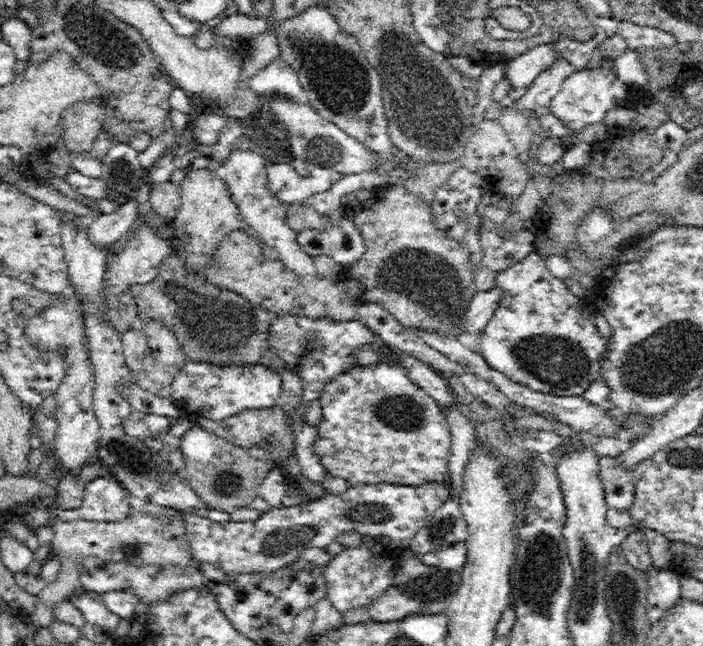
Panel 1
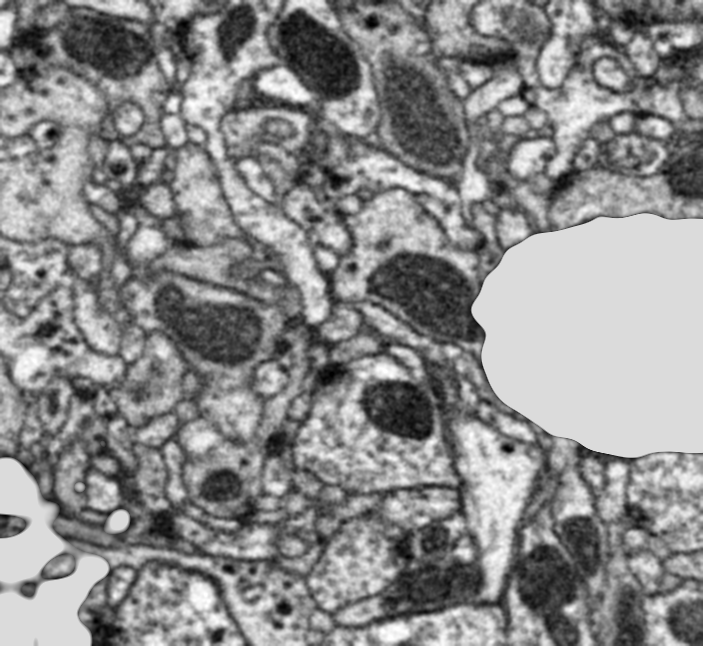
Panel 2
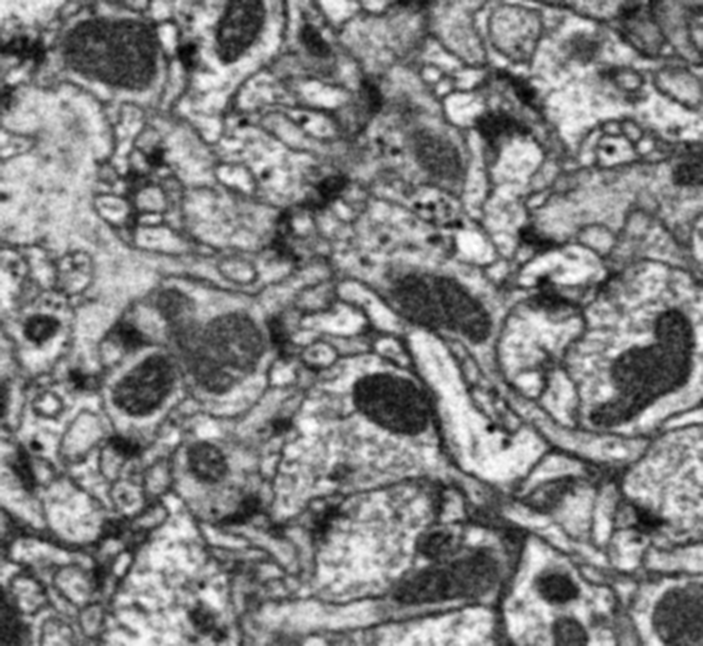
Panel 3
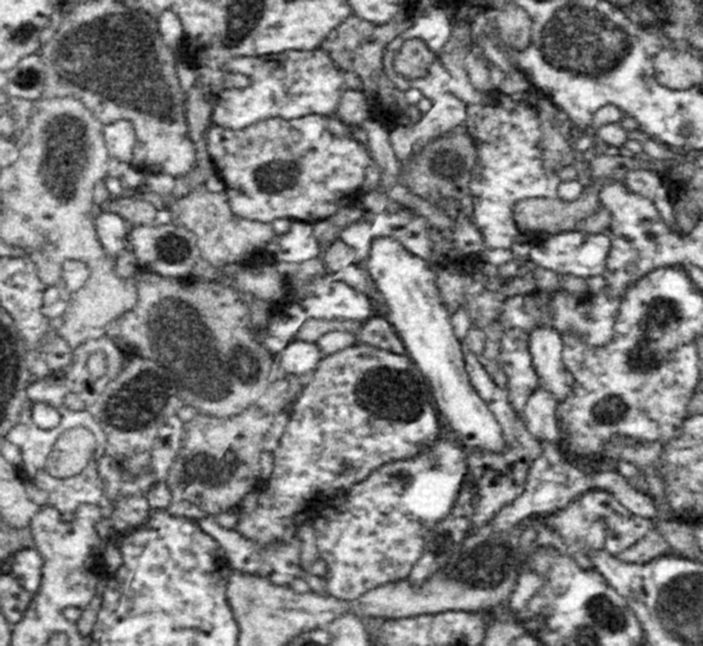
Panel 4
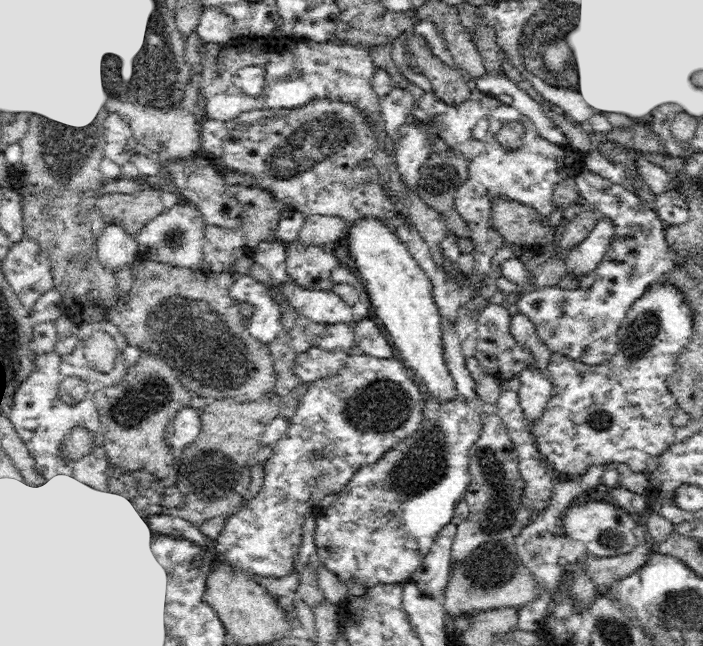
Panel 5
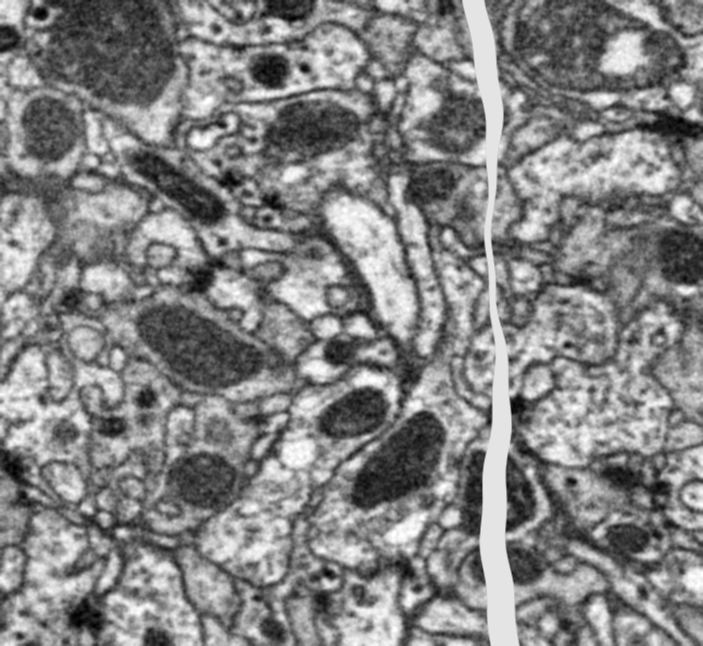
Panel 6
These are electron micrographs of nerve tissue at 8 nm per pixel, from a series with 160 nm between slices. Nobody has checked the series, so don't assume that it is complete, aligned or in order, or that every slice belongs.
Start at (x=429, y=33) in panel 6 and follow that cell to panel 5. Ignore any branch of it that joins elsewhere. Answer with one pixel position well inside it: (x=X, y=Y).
(x=459, y=43)

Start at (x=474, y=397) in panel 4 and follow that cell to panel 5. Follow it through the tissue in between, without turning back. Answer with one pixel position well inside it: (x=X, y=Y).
(x=400, y=292)

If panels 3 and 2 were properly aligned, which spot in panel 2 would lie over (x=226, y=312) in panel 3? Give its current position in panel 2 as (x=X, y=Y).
(x=226, y=312)

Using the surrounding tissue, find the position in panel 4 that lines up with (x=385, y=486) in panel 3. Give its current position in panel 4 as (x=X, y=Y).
(x=390, y=478)

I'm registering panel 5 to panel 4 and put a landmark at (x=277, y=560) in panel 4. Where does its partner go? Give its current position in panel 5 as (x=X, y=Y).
(x=272, y=568)

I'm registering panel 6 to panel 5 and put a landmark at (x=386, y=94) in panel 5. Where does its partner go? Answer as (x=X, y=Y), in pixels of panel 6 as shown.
(x=376, y=94)

